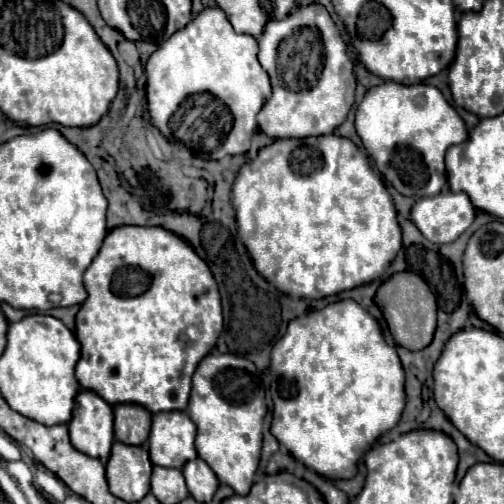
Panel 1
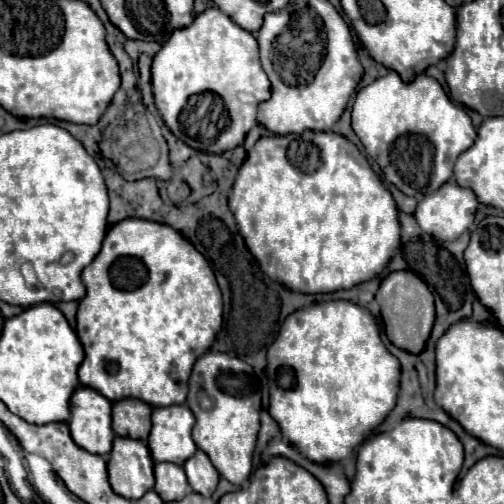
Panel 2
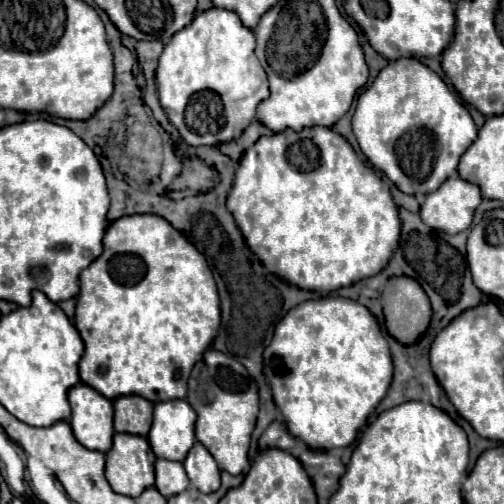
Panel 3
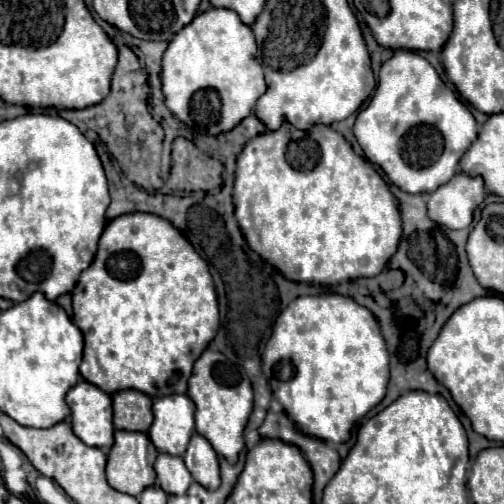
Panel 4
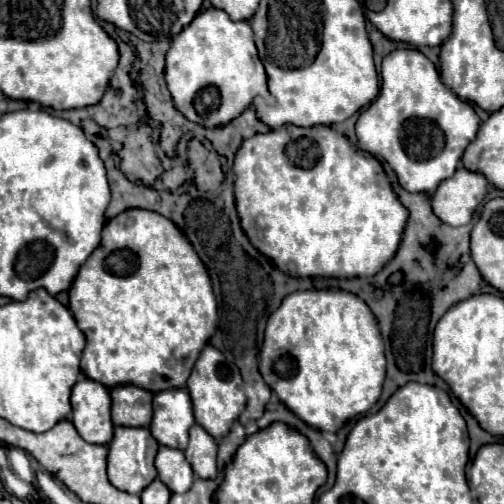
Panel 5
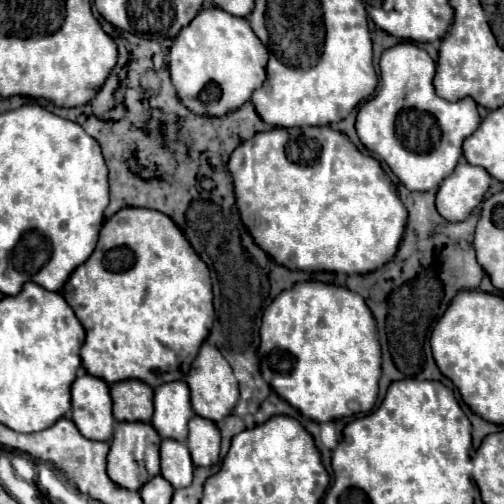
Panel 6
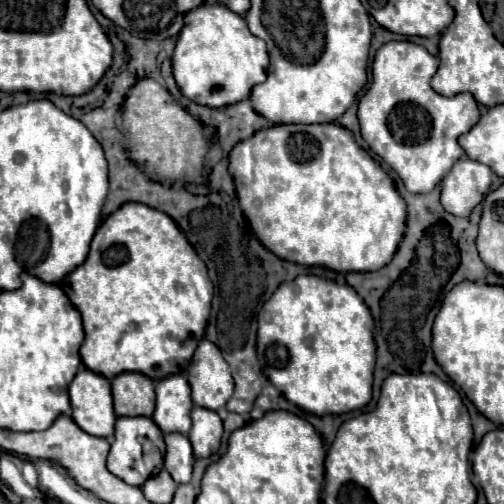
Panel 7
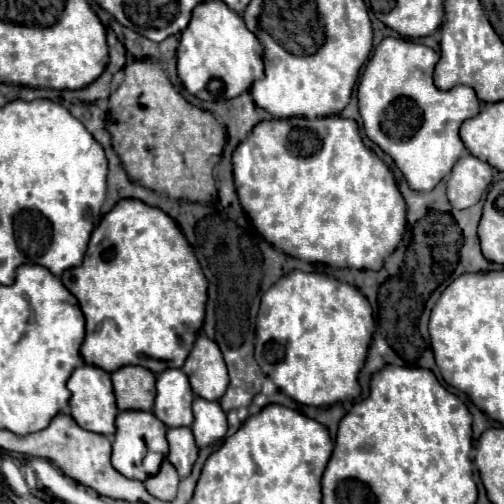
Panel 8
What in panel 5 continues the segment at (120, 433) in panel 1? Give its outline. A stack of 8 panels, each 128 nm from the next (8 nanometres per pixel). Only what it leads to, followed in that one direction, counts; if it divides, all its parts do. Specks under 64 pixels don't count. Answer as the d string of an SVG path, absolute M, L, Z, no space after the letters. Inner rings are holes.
M126 384L110 390L112 422L116 426L148 428L152 420L152 394L138 386Z

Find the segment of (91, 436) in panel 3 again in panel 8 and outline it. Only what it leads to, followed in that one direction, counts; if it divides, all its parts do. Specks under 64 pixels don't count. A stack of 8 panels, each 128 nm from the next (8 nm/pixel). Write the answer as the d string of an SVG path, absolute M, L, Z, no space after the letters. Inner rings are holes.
M84 364L72 372L72 376L68 380L68 390L71 393L70 413L80 428L96 432L96 434L104 434L104 436L110 436L116 432L114 420L118 416L118 408L116 408L112 380L110 380L108 372L104 372L102 368Z

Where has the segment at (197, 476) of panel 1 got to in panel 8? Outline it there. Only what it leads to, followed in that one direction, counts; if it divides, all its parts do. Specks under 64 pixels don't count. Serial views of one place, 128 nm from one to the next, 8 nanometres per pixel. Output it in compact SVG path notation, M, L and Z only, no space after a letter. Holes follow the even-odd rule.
M194 398L192 404L194 412L194 424L192 432L196 436L198 448L206 448L216 444L218 440L224 438L228 424L226 424L226 414L222 412L218 402L208 402L204 398Z

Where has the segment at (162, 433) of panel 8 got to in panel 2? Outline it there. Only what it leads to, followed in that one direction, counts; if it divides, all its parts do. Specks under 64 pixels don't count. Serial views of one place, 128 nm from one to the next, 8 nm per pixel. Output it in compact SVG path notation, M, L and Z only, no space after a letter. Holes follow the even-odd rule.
M116 436L108 460L108 478L118 496L142 498L154 488L154 462L148 446L140 440Z

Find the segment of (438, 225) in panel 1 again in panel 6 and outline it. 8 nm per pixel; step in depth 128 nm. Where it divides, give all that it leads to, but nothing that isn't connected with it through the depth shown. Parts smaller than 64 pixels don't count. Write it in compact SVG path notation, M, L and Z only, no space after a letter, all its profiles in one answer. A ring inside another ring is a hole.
M462 158L454 168L452 176L448 176L438 188L438 214L448 222L466 220L472 214L472 210L484 200L488 186L490 174L484 168L472 166Z

